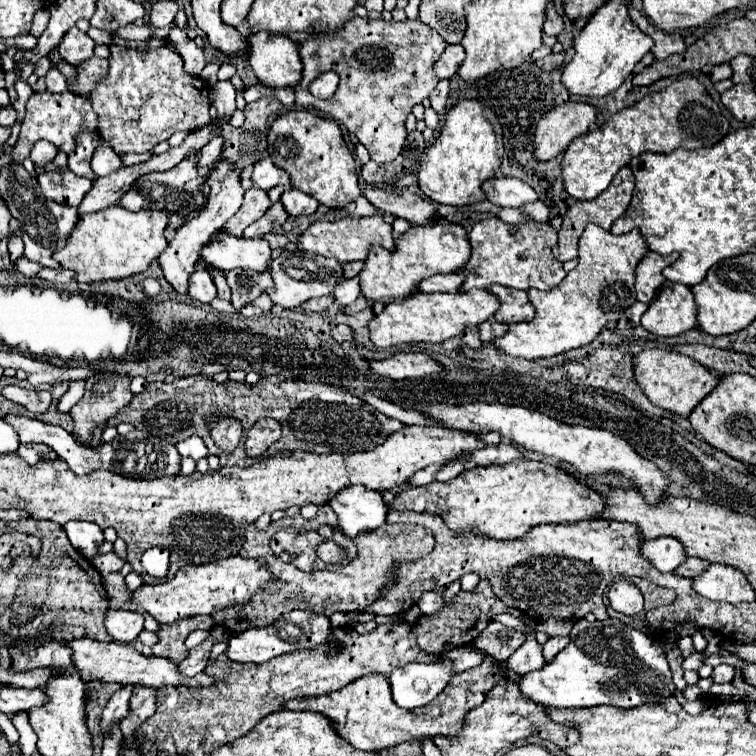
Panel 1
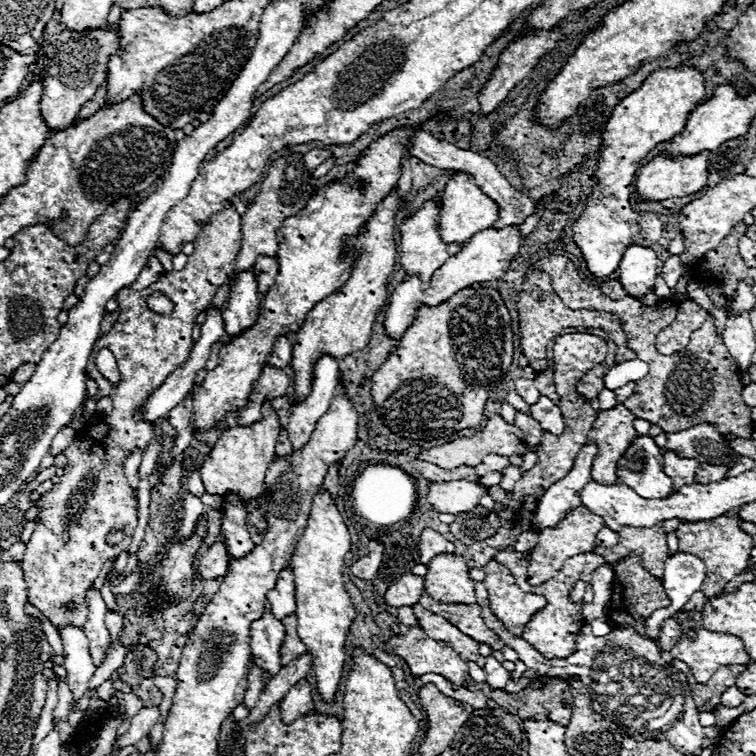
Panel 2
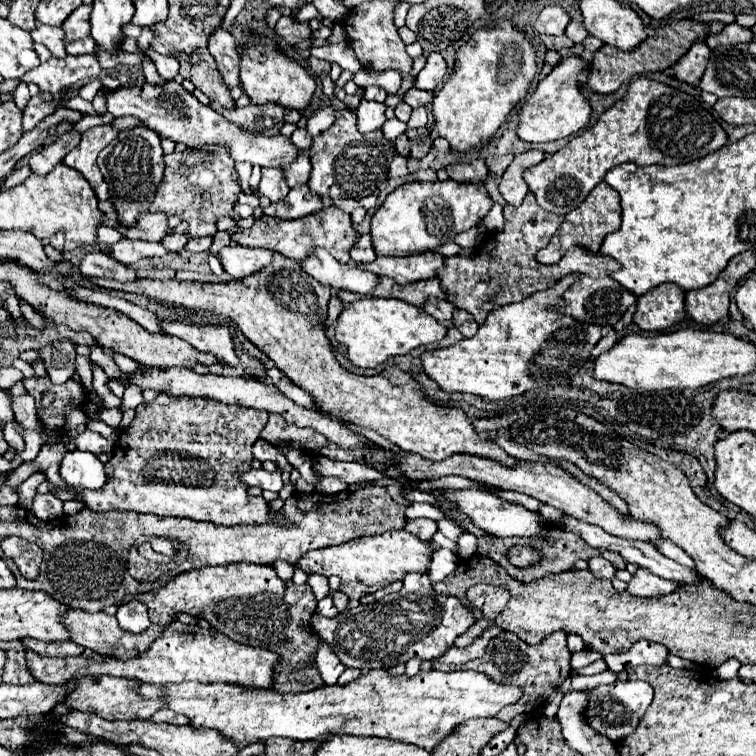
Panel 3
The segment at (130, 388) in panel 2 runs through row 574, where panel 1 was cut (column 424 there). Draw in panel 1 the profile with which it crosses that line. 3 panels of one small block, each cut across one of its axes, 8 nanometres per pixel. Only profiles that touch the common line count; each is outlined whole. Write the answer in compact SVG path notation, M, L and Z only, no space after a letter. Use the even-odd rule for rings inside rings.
M352 18L344 28L336 28L332 36L312 36L312 40L298 42L304 68L302 80L294 88L296 104L320 110L328 118L346 126L346 130L366 146L374 162L392 162L400 154L408 136L404 128L406 116L414 104L428 98L438 82L432 66L444 48L446 42L442 36L420 20L386 22L382 18ZM328 70L334 70L340 76L338 90L330 100L314 98L308 86L316 76L320 76L320 72Z

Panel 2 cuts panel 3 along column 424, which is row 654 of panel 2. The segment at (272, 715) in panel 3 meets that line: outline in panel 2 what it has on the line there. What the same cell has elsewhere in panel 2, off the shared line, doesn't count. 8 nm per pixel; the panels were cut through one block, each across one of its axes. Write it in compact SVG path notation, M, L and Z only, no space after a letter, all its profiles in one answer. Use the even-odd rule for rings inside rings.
M690 610L690 612L678 612L676 620L682 628L682 636L678 644L670 650L670 656L688 664L692 670L694 678L698 684L704 684L710 680L710 676L720 668L720 666L732 666L732 664L748 664L750 656L742 644L742 640L734 634L722 634L722 632L710 632L702 626L702 612Z

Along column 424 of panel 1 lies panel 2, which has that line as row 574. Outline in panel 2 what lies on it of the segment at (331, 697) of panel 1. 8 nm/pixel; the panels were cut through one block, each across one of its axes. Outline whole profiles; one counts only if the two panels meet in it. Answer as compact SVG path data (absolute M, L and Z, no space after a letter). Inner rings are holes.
M718 516L714 520L702 522L682 522L676 530L680 540L680 552L688 552L698 556L706 564L706 578L702 584L702 592L706 596L716 596L724 590L724 586L742 570L750 566L750 550L754 548L752 536L740 528L740 520L736 516Z

